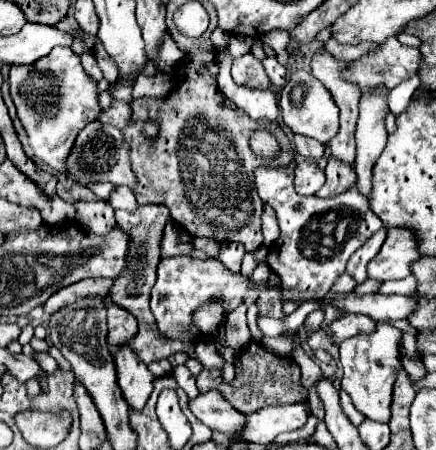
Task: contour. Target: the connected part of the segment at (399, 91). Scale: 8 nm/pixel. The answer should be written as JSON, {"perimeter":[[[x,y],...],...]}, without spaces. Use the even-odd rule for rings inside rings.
{"perimeter":[[[416,75],[416,77],[408,79],[408,81],[402,81],[398,87],[394,87],[394,89],[388,93],[388,107],[390,107],[390,111],[392,111],[394,117],[398,117],[398,115],[406,109],[406,105],[410,103],[412,93],[414,93],[418,87],[420,87],[420,79],[418,79],[418,75]]]}

